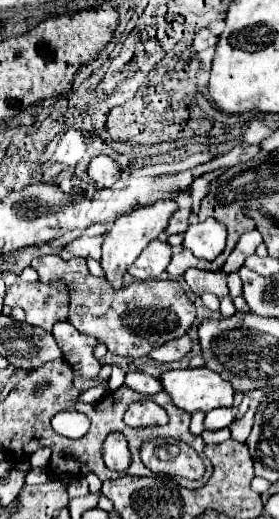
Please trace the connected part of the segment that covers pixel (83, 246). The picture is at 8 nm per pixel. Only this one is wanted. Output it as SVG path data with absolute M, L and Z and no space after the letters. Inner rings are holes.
M78 237L60 251L60 257L66 261L74 257L92 257L100 261L102 255L100 247L102 247L102 237Z

